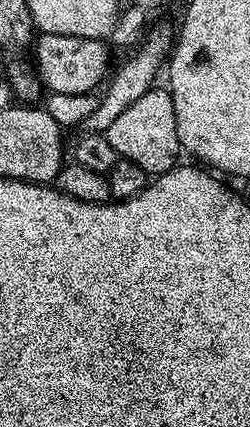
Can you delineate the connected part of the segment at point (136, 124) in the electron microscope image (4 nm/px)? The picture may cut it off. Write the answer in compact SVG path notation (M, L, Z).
M155 87L148 90L132 107L124 110L113 121L112 127L105 131L108 143L116 147L119 157L136 163L136 167L144 167L148 175L166 173L179 164L180 146L176 135L176 107L172 103L169 88Z

